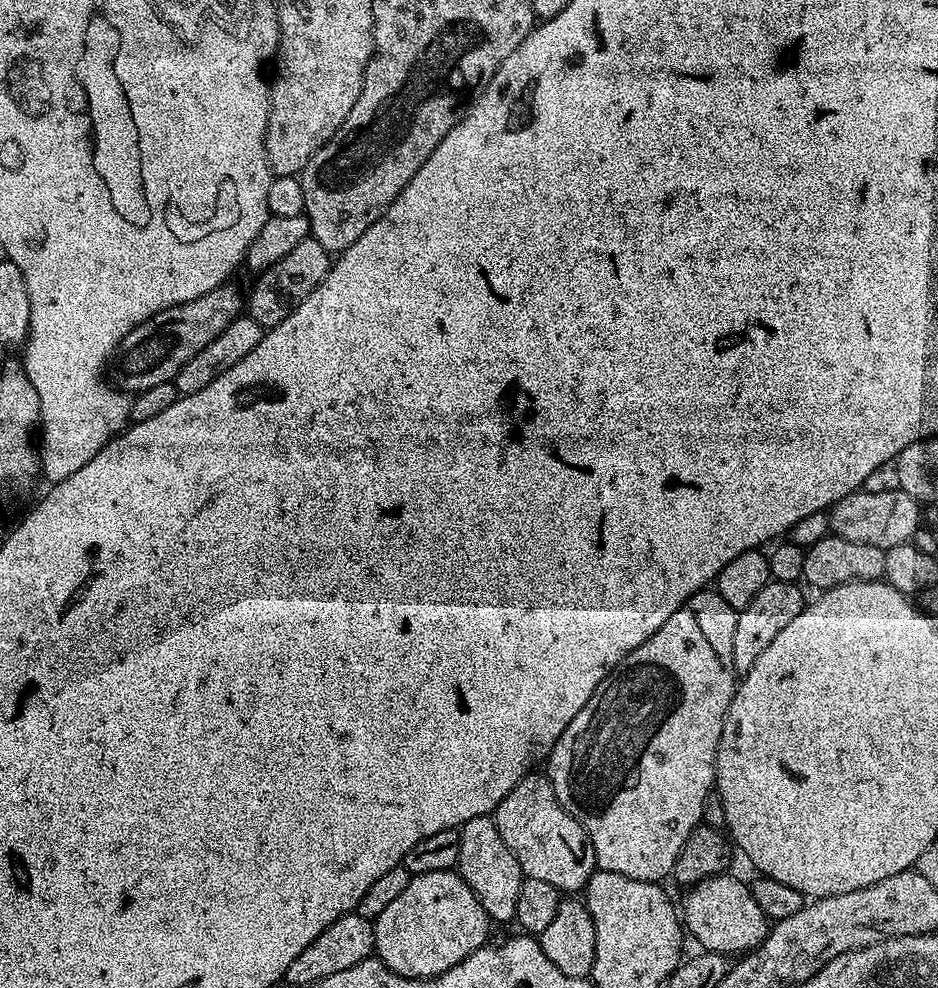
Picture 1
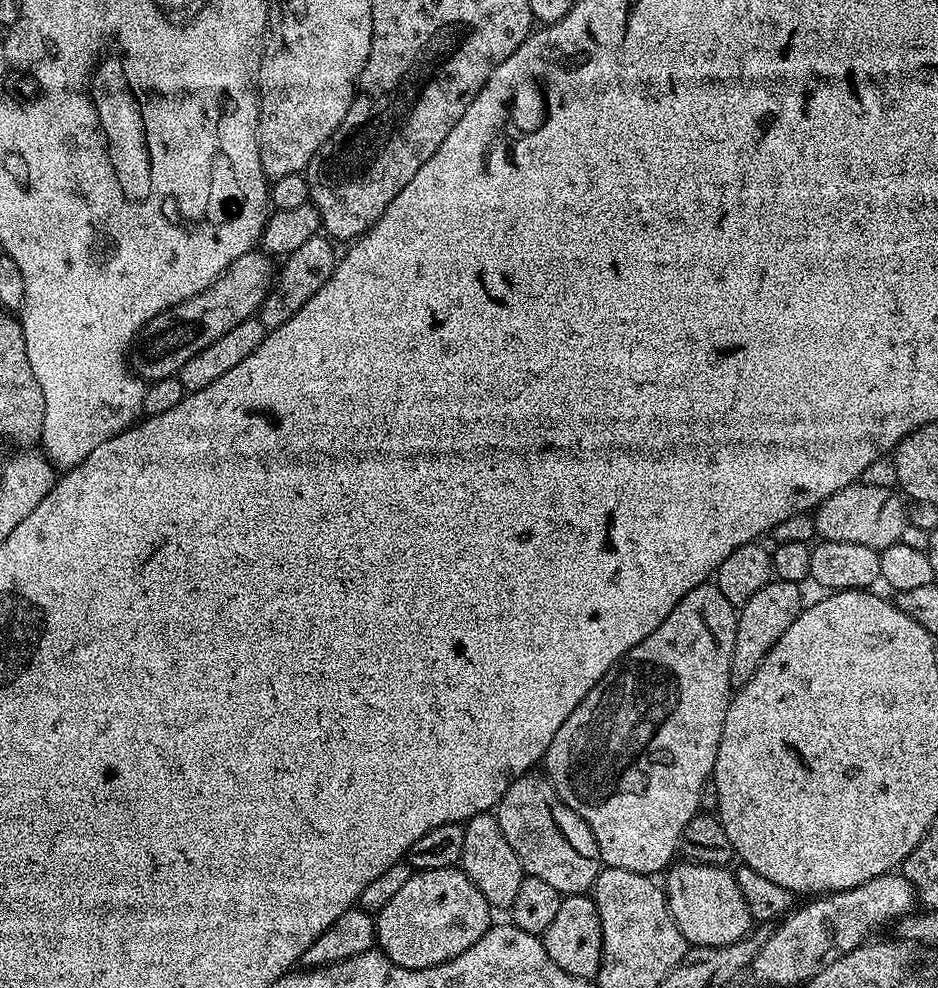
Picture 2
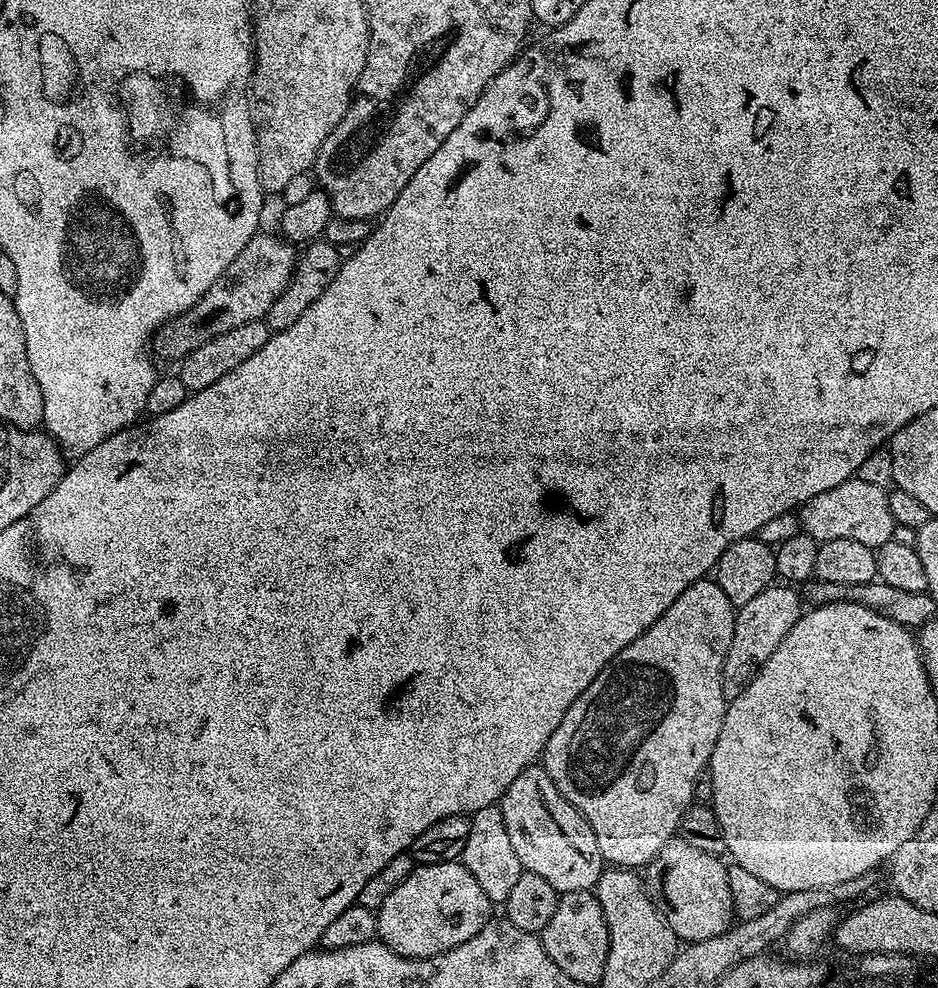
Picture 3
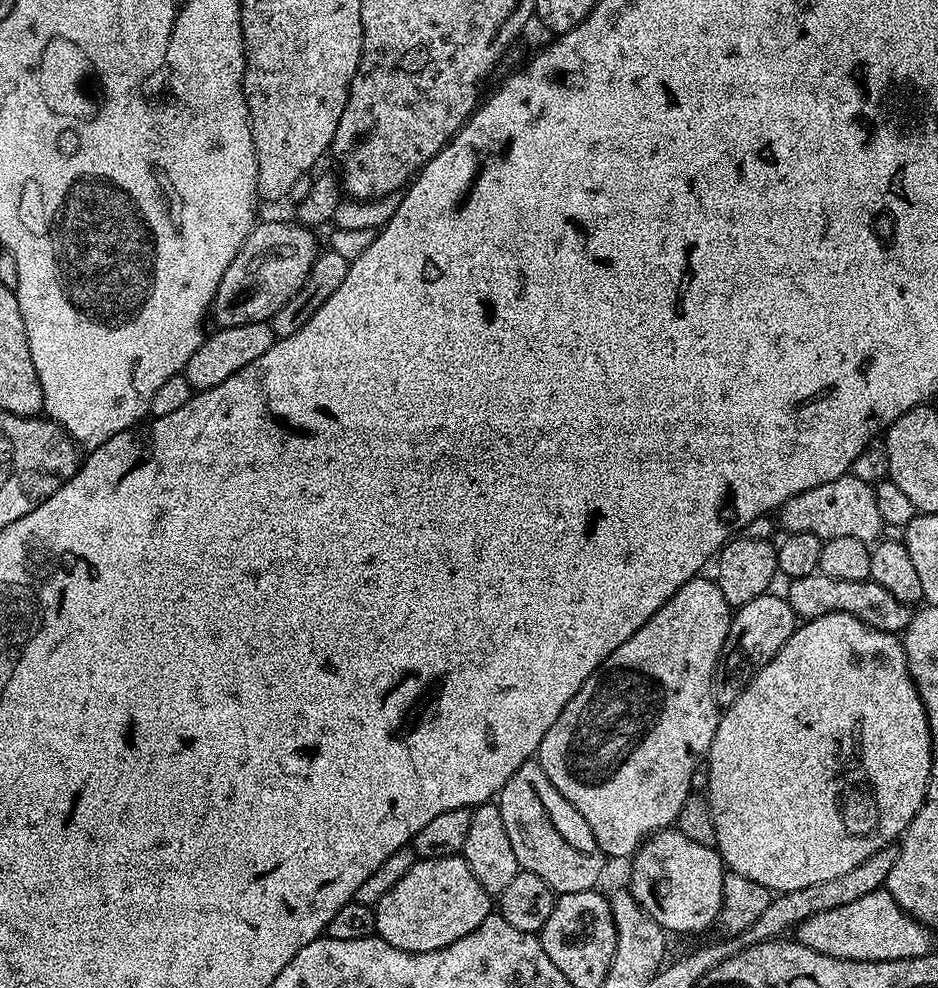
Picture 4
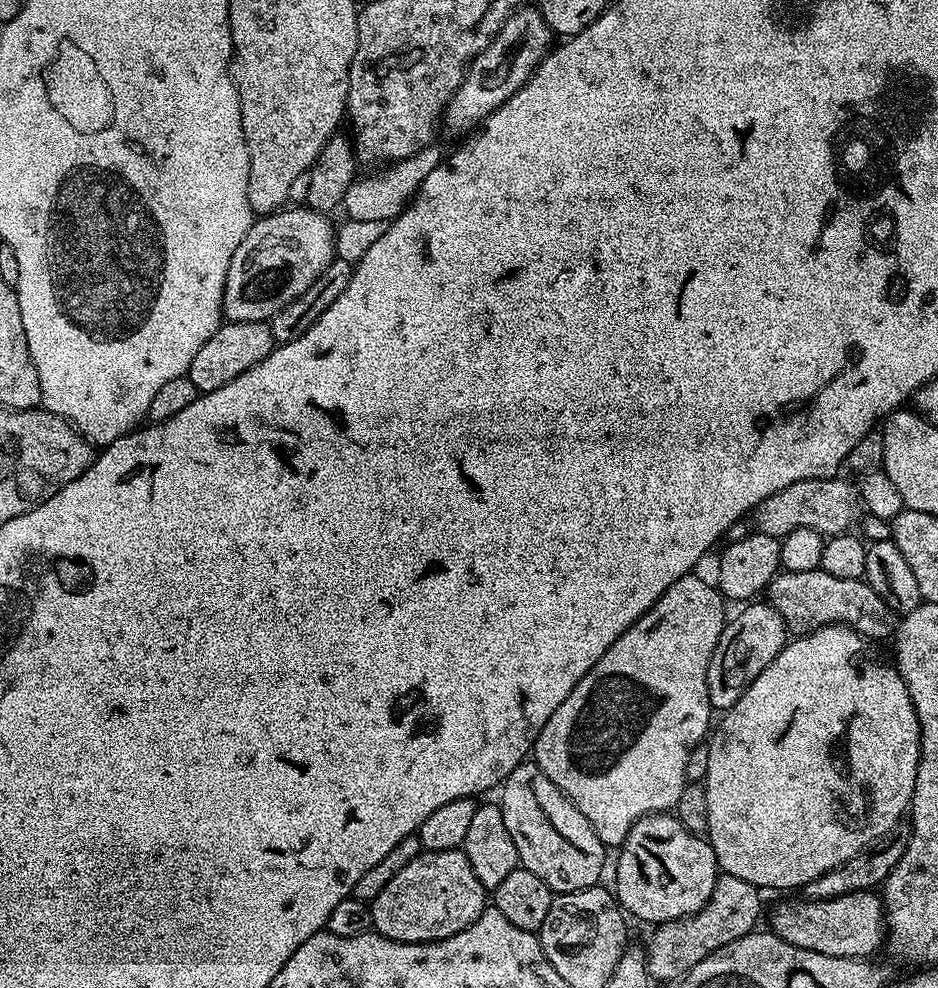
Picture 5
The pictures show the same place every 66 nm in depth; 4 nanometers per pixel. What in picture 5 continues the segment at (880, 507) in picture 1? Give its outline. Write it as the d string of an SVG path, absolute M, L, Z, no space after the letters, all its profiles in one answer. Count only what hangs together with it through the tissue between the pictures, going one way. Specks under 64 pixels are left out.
M841 478L827 480L803 480L794 482L794 486L786 486L786 490L778 490L778 494L770 494L754 510L755 531L783 538L794 530L814 530L821 536L838 536L849 531L852 523L862 516L862 501L859 491L852 488Z

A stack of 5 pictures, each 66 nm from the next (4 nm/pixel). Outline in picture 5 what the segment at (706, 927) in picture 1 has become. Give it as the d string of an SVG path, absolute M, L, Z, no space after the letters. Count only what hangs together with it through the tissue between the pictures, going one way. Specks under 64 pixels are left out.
M653 814L644 816L630 830L624 843L619 845L620 857L616 860L616 903L629 917L638 916L648 926L665 924L671 920L681 920L695 916L714 894L718 869L716 855L704 836L695 836L672 814Z

